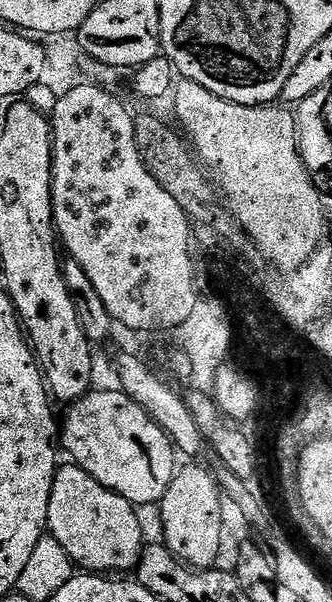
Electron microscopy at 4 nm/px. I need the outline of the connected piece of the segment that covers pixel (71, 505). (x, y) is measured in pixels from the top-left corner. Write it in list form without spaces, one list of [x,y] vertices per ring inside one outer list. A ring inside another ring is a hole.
[[[75,465],[57,466],[56,476],[50,489],[50,505],[48,506],[47,534],[66,549],[73,564],[88,573],[120,573],[131,572],[140,561],[140,553],[146,546],[144,531],[140,528],[140,519],[136,516],[137,508],[118,493],[104,488],[90,475]]]

